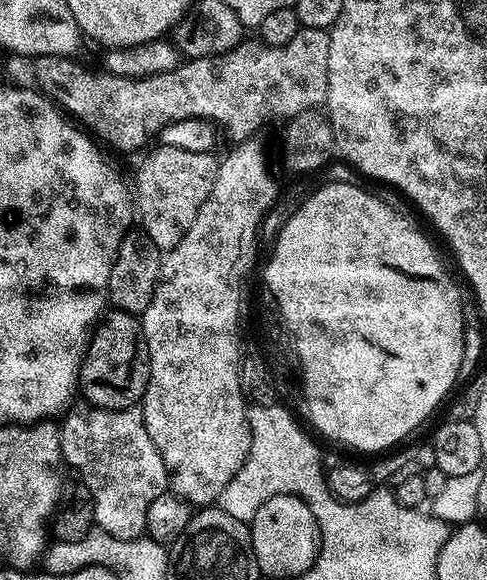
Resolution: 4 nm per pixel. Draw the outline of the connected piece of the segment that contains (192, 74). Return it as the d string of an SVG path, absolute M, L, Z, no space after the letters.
M303 28L292 36L286 46L270 46L261 40L243 40L238 46L210 58L191 58L168 72L143 78L125 78L107 74L105 69L93 70L74 56L49 54L33 63L37 89L56 103L71 119L77 120L91 135L103 138L118 150L138 150L149 138L157 139L165 125L178 120L200 118L209 120L221 133L239 144L253 139L261 126L269 122L281 123L298 114L321 107L326 101L328 88L329 33L316 28Z

